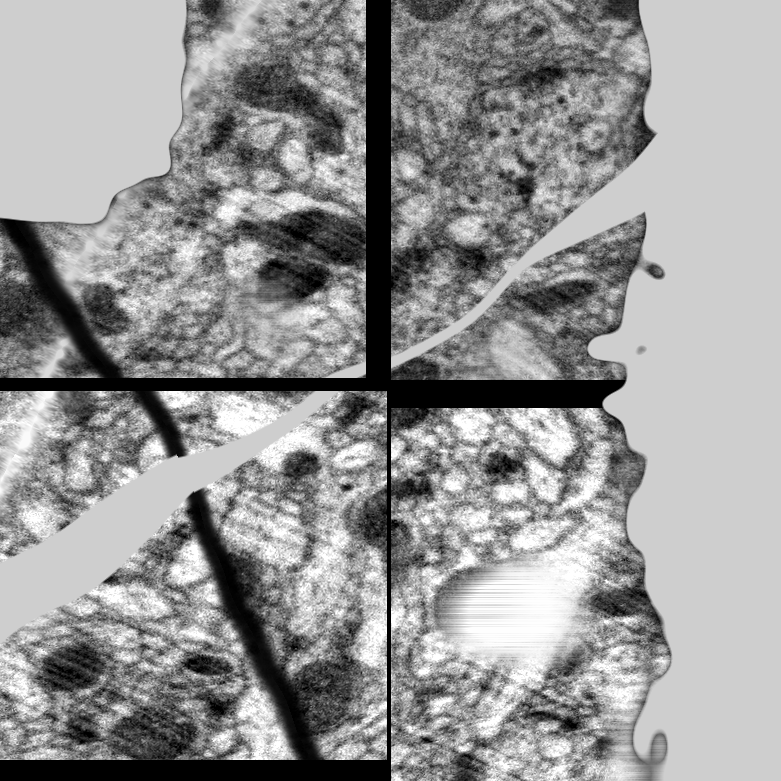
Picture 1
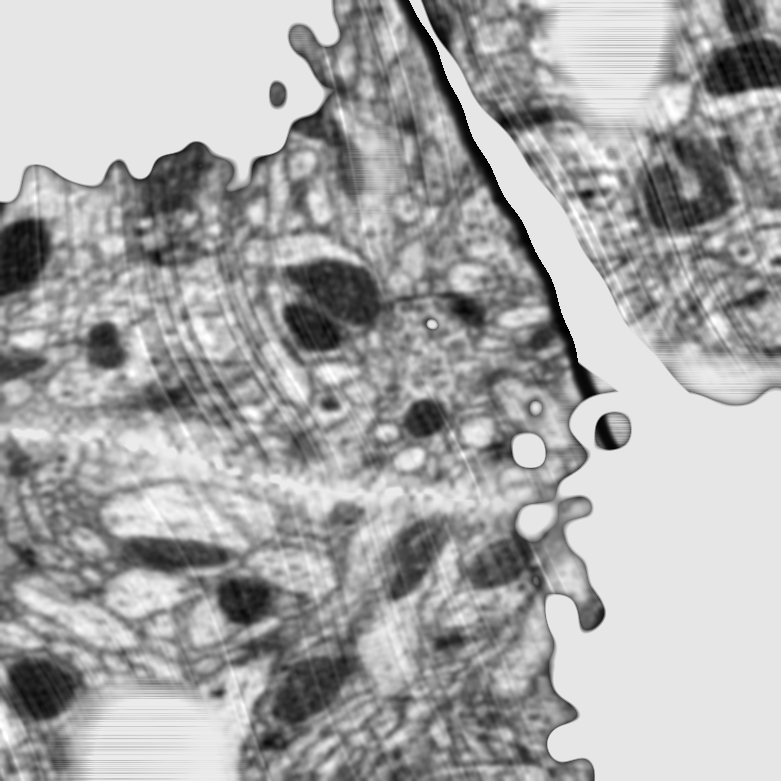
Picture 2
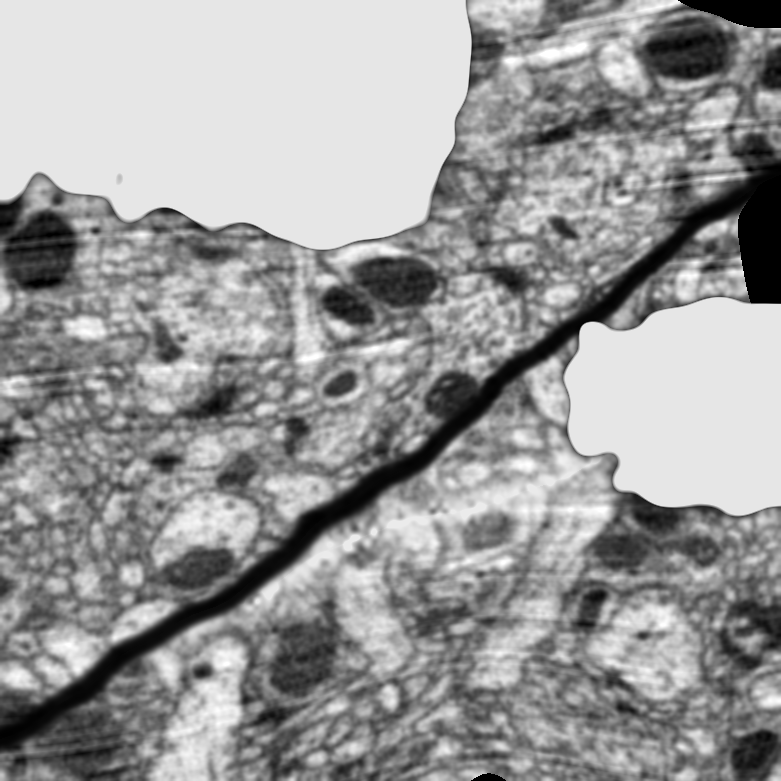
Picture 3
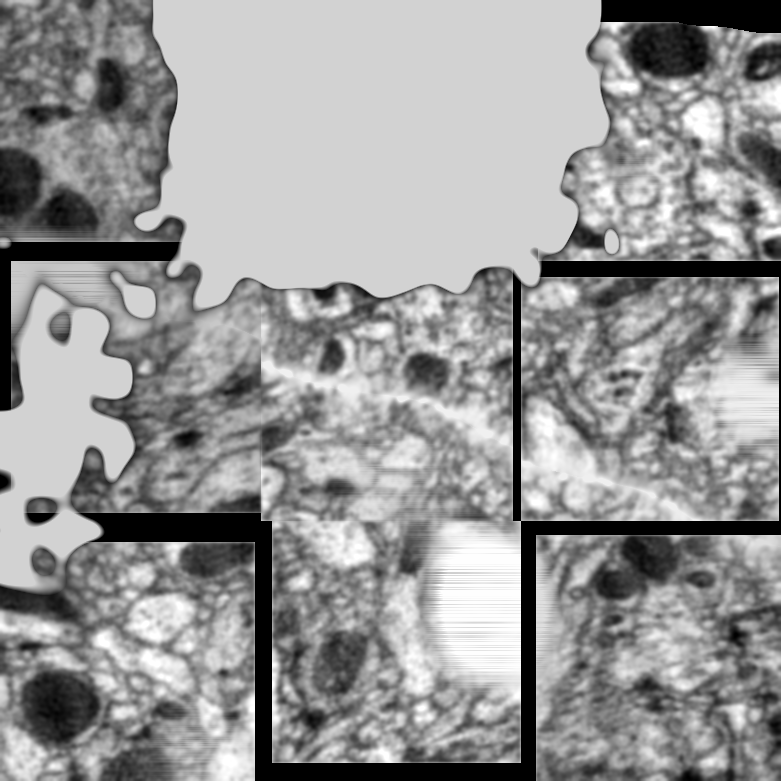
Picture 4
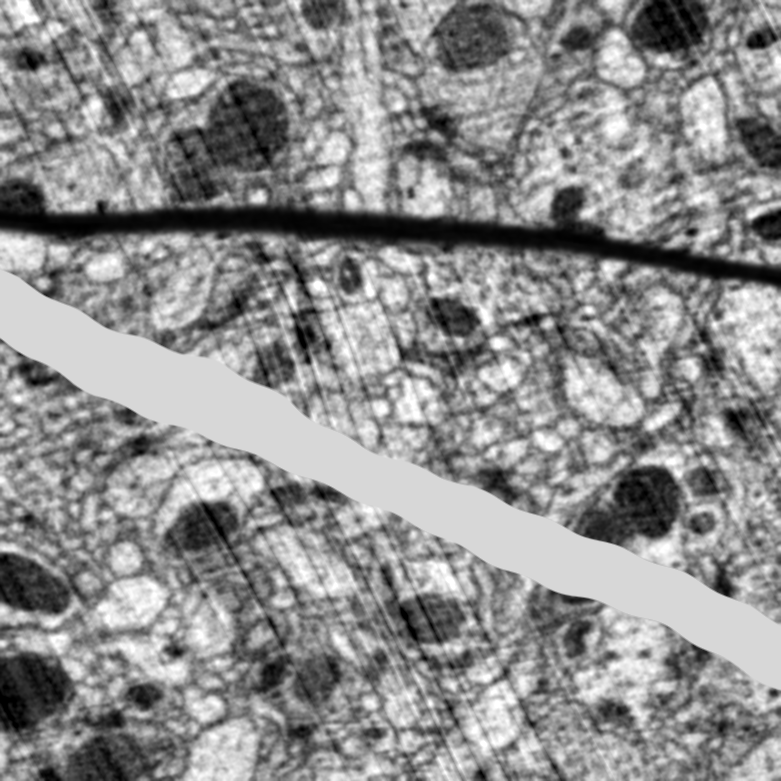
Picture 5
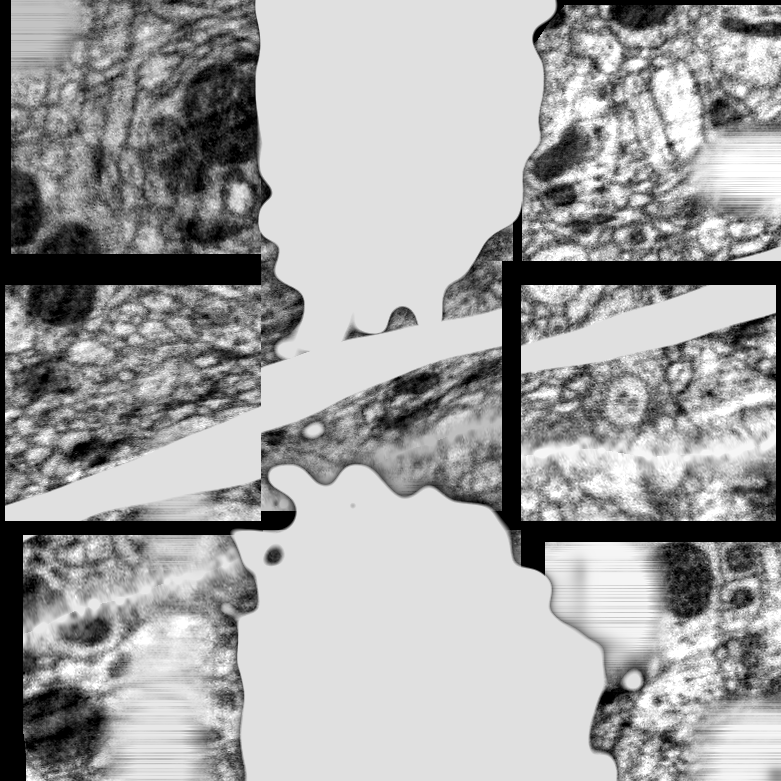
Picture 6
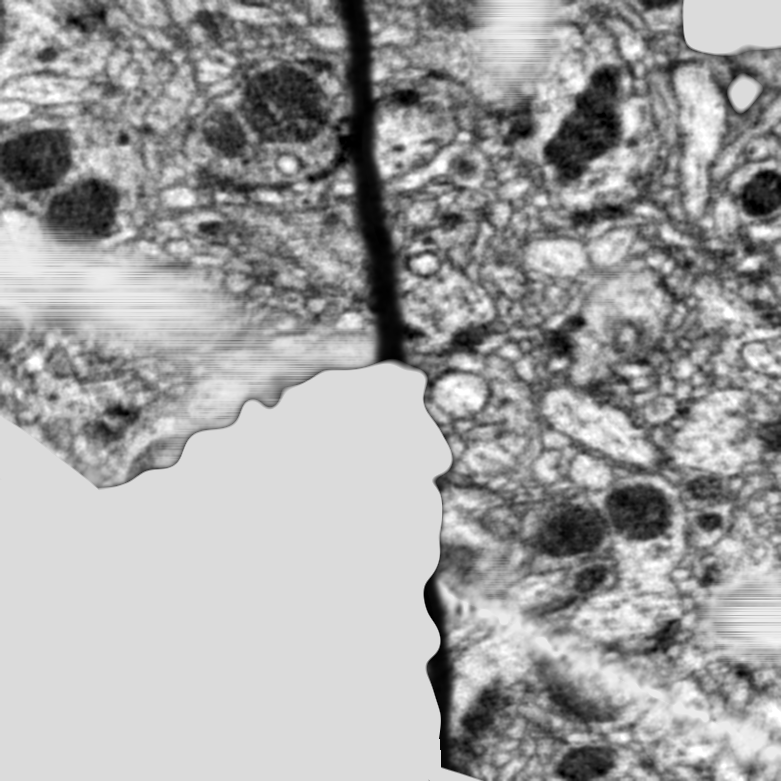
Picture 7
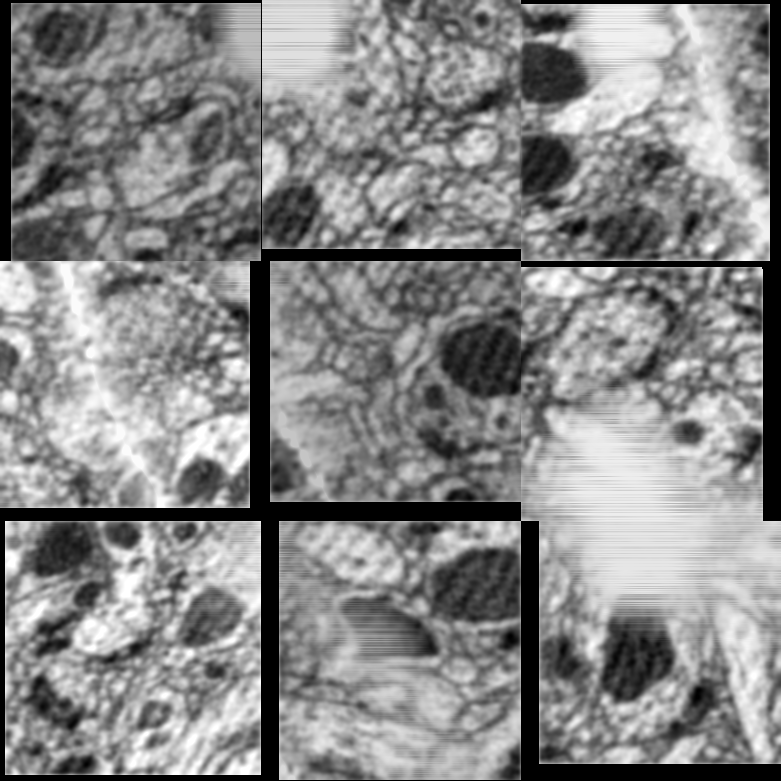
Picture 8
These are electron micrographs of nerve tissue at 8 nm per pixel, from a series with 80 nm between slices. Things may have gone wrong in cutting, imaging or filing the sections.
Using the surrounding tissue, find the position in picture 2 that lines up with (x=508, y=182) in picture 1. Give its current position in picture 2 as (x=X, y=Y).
(x=502, y=237)

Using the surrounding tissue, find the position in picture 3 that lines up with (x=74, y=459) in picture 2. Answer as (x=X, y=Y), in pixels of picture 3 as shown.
(x=138, y=483)

